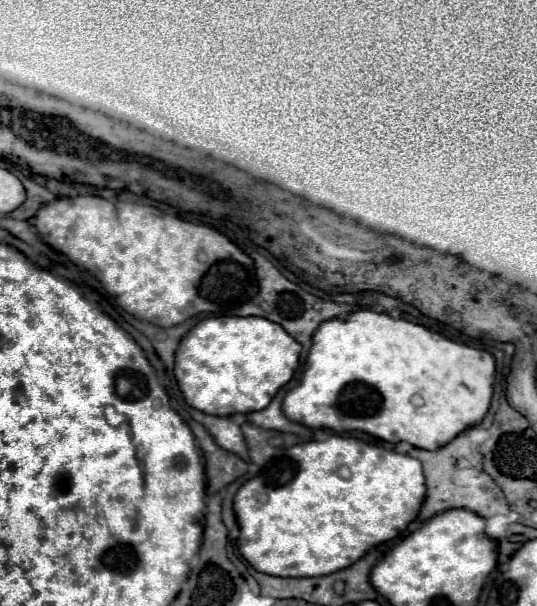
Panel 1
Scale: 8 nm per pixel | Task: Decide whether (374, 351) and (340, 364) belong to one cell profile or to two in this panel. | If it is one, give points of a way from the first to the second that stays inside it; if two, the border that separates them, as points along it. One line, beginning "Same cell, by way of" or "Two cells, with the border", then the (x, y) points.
Same cell, by way of (359, 363)

